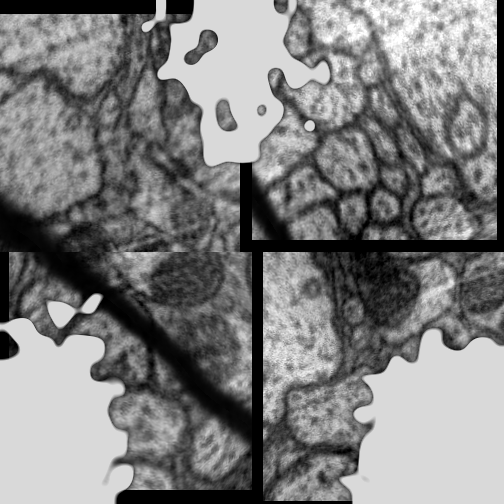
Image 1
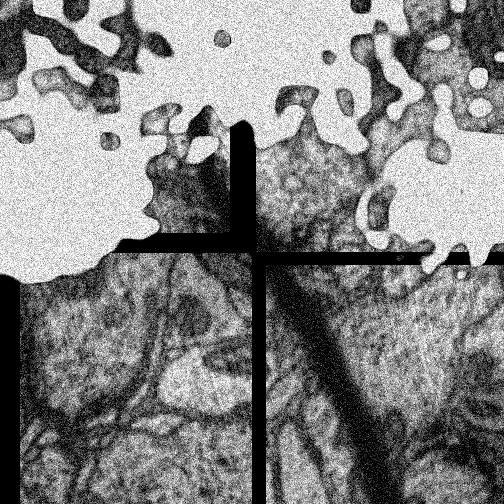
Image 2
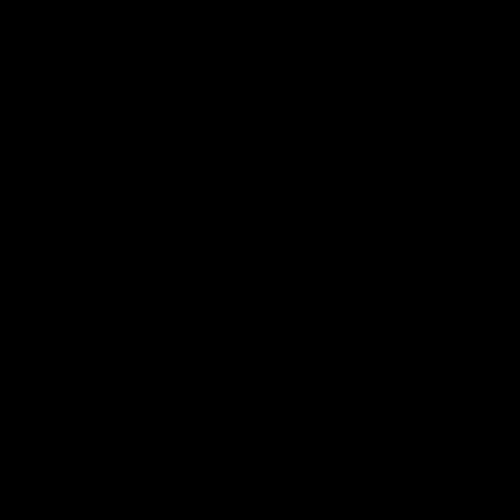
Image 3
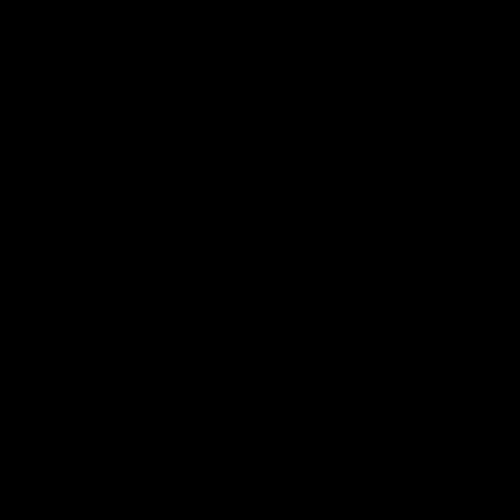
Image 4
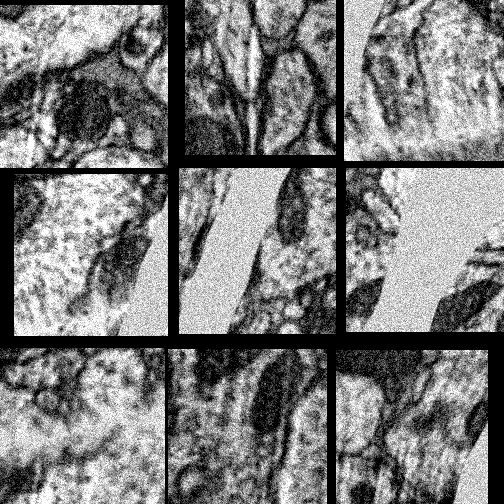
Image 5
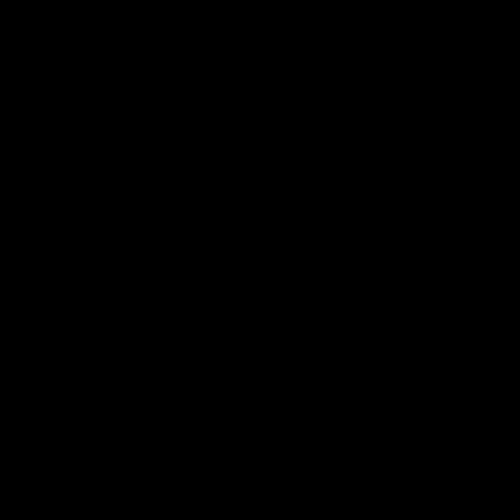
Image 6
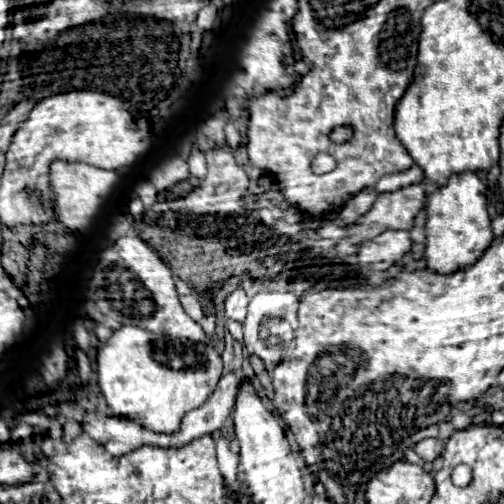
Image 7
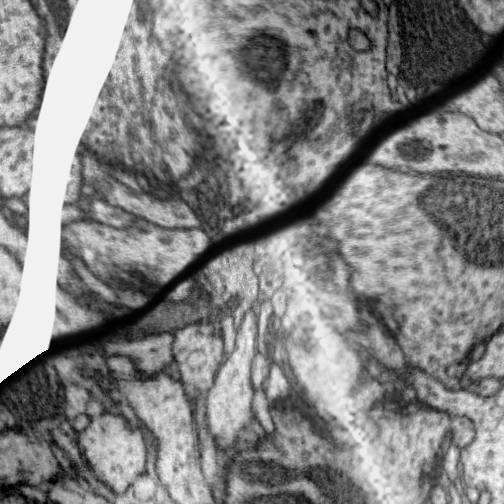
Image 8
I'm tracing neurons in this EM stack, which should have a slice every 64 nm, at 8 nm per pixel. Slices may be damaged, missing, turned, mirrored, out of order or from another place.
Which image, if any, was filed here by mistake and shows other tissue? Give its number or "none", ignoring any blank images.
1

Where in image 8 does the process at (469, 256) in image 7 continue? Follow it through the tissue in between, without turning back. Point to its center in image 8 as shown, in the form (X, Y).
(16, 160)

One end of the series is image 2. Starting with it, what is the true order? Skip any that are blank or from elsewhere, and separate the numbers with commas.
2, 7, 5, 8

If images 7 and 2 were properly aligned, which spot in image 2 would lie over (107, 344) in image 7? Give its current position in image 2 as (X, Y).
(169, 362)

